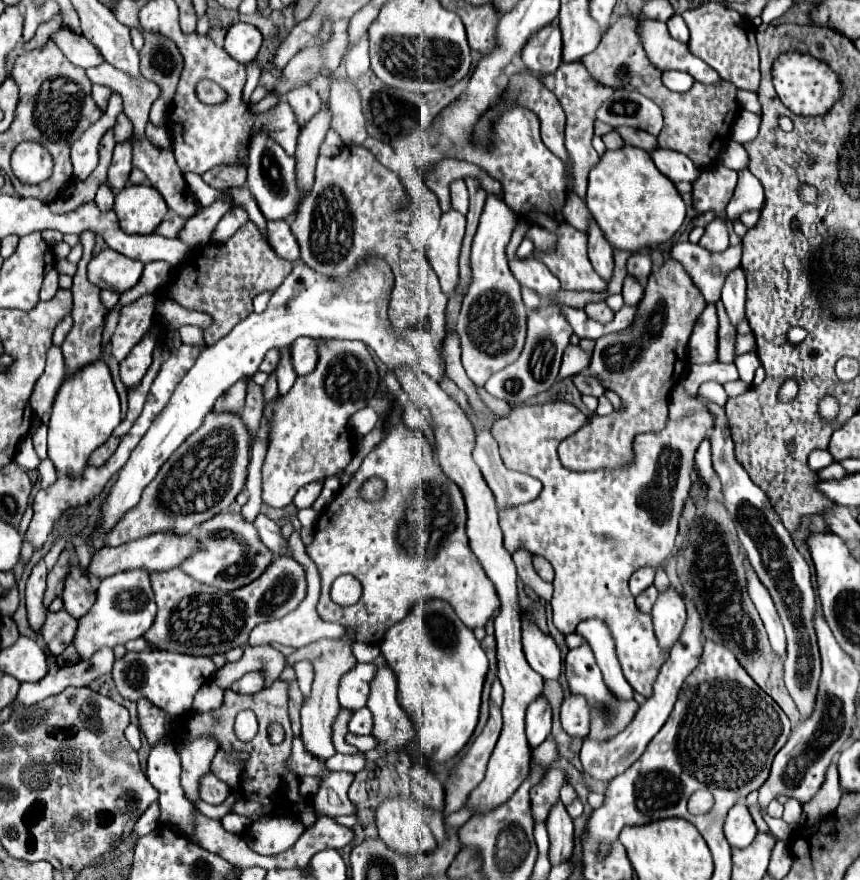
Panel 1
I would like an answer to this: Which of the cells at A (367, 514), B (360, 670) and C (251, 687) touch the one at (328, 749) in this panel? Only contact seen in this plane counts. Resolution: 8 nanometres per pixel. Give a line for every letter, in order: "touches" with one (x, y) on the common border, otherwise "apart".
A: touches (353, 632)
B: touches (339, 683)
C: apart

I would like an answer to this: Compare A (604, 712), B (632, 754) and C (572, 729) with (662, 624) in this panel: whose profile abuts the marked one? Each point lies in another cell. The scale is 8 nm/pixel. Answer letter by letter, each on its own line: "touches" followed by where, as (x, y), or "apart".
A: apart
B: touches (684, 623)
C: apart

